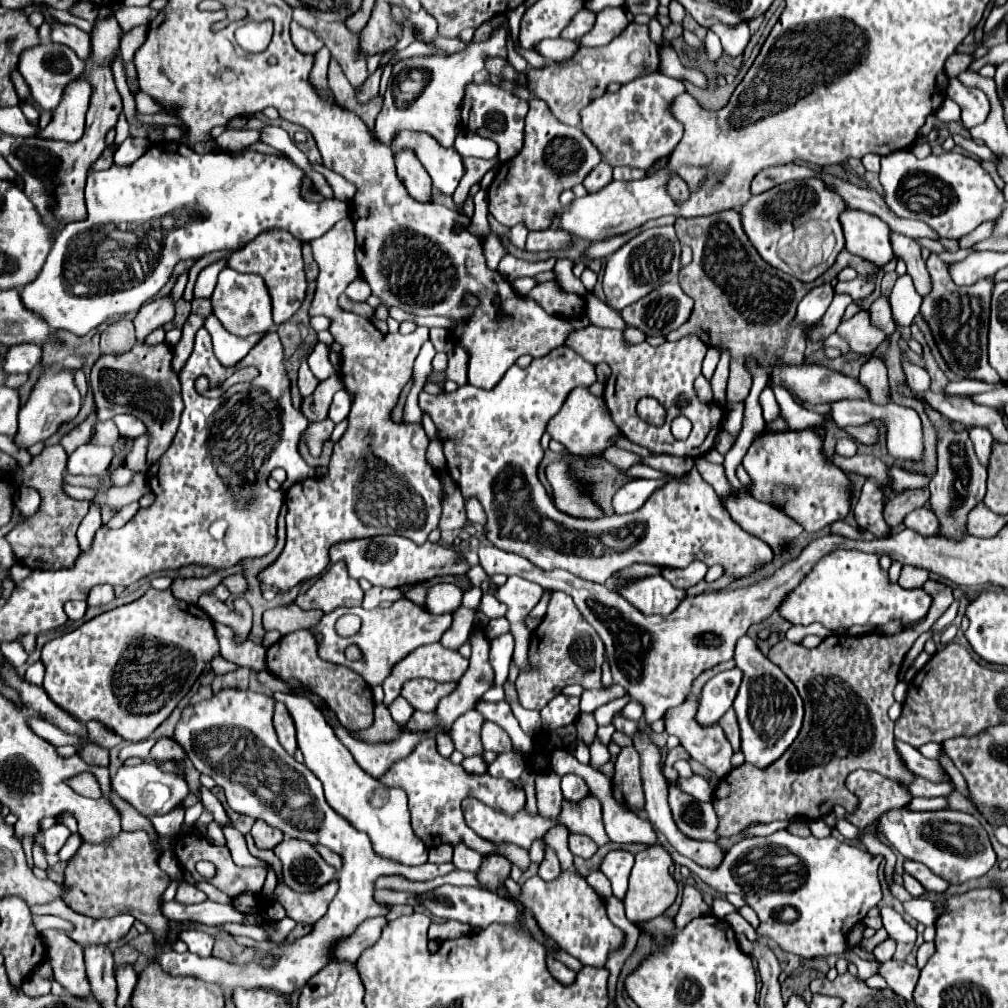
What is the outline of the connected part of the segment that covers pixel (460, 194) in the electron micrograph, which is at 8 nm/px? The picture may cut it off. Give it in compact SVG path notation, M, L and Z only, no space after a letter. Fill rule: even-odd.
M467 157L467 159L463 159L465 175L461 177L461 183L459 183L457 191L453 193L453 201L455 201L457 213L463 213L461 209L463 209L463 203L465 203L465 199L467 199L469 189L471 189L475 183L479 183L487 171L499 167L499 163L501 163L501 161L497 161L497 157L495 157L495 159L489 159L489 161L477 159L477 157Z

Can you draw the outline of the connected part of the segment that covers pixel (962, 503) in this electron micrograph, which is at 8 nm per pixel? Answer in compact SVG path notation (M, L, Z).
M927 407L927 415L937 429L937 473L929 483L931 501L929 507L935 513L941 529L937 535L943 537L965 537L967 535L967 515L973 507L977 507L987 491L987 471L975 455L973 441L967 433L953 433L949 419L945 419L939 411Z

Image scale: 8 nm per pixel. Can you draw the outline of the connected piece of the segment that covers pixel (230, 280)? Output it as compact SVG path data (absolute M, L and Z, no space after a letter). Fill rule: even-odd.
M225 267L219 273L217 287L211 297L213 305L213 315L223 323L223 327L237 335L237 337L249 337L253 333L269 331L273 327L271 319L271 297L265 287L265 281L259 275L249 275L249 273L237 273L229 267Z

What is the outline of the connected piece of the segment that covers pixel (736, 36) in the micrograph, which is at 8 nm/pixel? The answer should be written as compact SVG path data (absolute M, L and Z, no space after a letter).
M741 23L741 25L713 25L711 31L715 31L723 43L723 51L729 53L731 57L737 57L745 51L747 43L749 43L749 23Z

